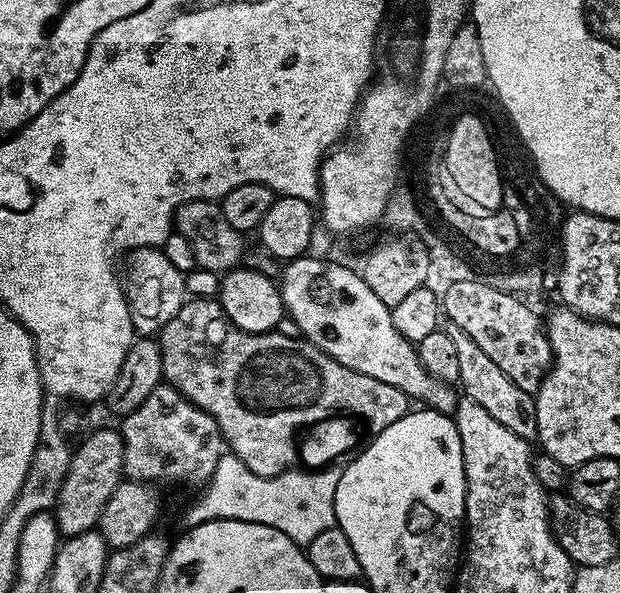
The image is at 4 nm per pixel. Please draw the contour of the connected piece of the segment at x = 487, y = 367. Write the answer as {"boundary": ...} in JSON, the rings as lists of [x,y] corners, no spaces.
{"boundary":[[[450,327],[448,333],[451,342],[455,342],[456,353],[459,354],[459,384],[463,392],[465,387],[464,395],[479,402],[479,406],[483,406],[483,410],[487,410],[487,414],[491,414],[495,422],[507,426],[507,430],[519,434],[519,438],[536,441],[539,430],[536,399],[530,393],[519,390],[519,386],[515,386],[515,382],[511,382],[511,378],[507,378],[507,374],[503,374],[503,370],[499,370],[499,366],[495,366],[495,362],[491,362],[491,358],[487,358],[487,354],[479,350],[479,346],[475,346],[475,342],[471,342],[467,334],[463,334],[463,330]]]}

